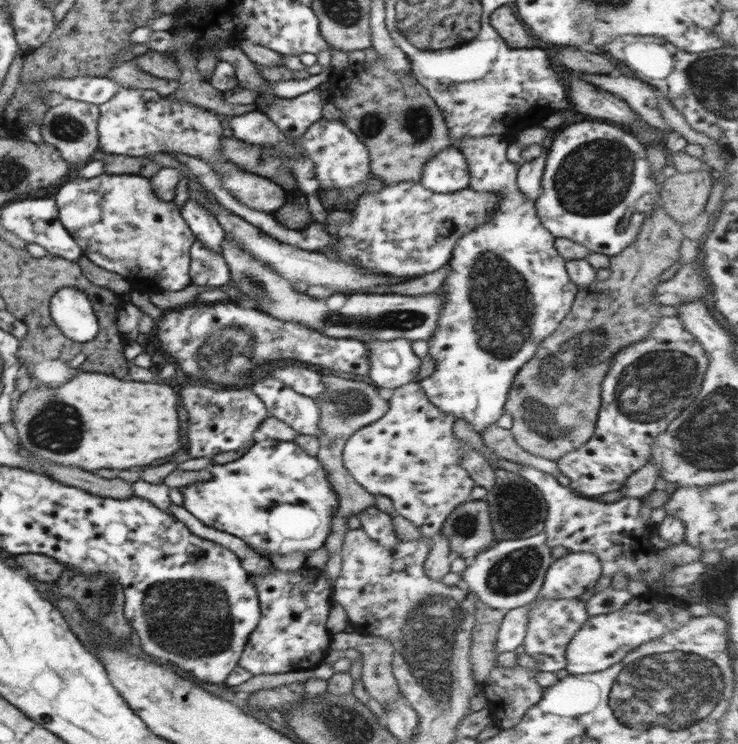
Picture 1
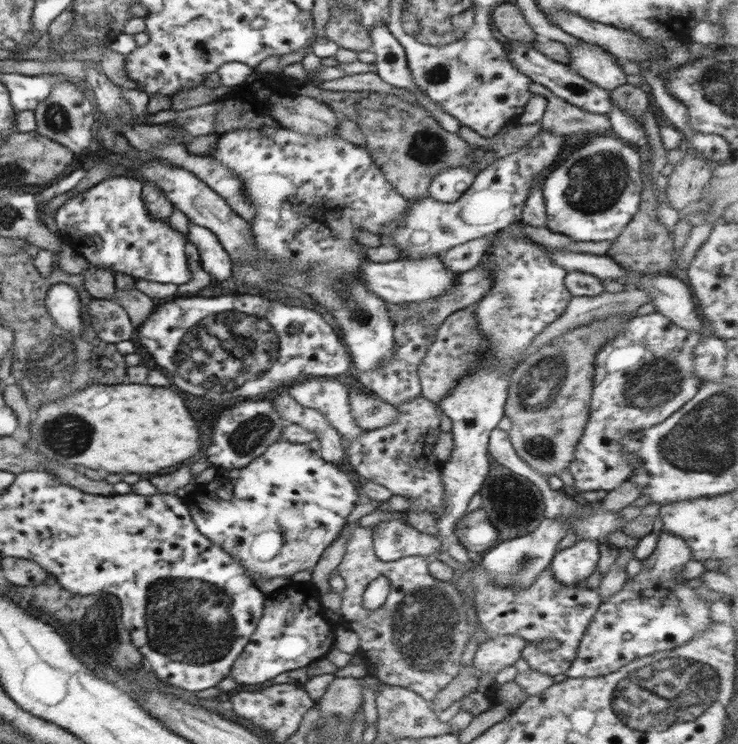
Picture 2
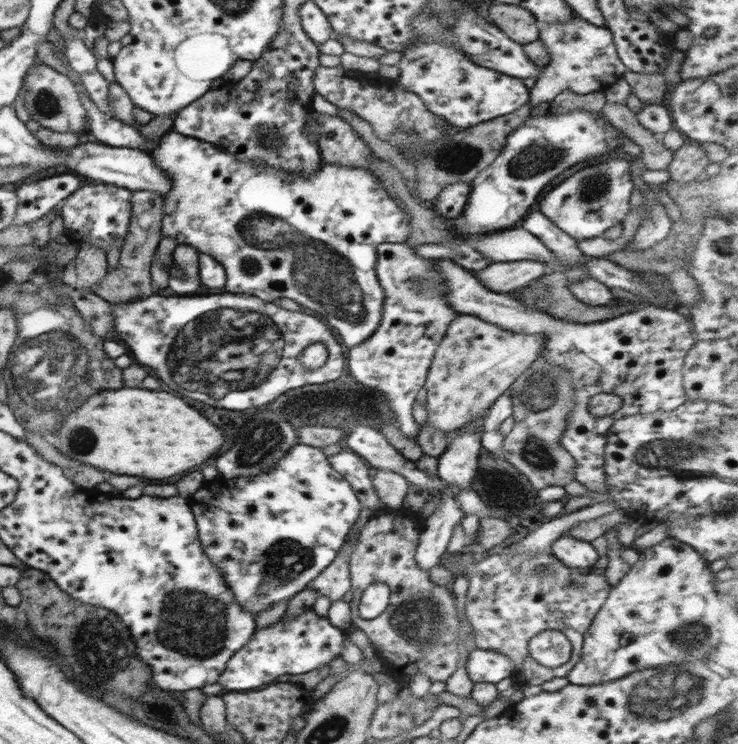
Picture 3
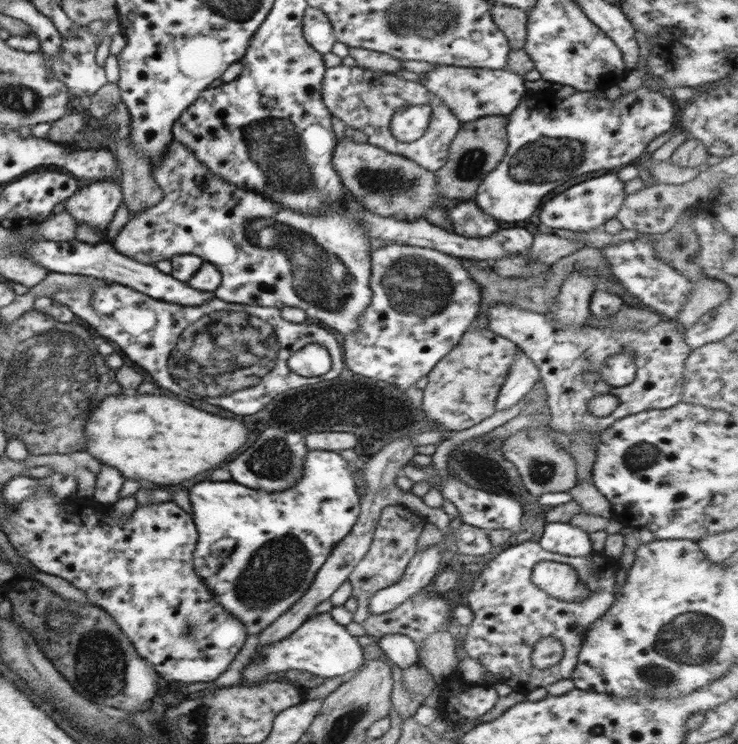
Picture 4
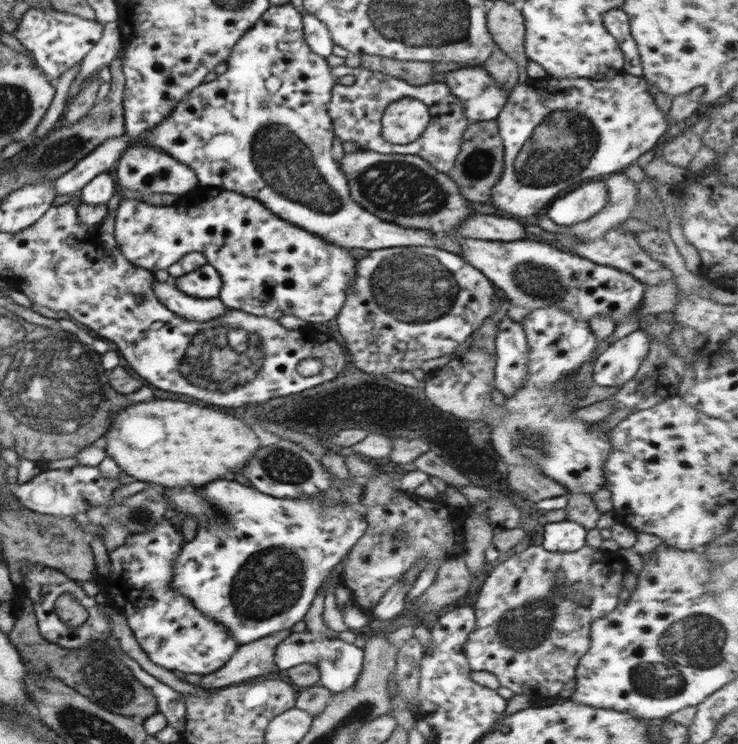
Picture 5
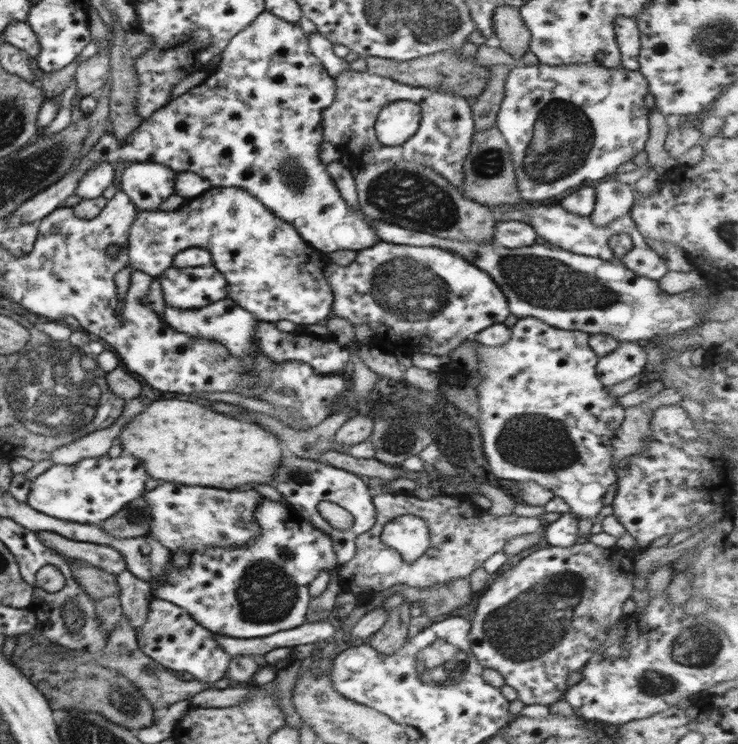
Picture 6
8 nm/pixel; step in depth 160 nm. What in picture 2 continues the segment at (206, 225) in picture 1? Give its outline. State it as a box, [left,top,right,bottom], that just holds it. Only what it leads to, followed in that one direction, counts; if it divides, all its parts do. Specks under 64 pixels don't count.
[188,224,233,280]

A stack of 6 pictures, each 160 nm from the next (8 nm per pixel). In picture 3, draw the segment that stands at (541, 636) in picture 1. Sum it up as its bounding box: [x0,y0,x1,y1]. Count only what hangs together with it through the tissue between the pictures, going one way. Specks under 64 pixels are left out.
[440,552,612,689]

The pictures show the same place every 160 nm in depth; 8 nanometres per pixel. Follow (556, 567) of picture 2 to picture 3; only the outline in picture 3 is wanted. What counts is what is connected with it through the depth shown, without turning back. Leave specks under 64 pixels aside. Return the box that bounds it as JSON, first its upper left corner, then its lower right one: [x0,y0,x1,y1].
[551,533,599,569]

